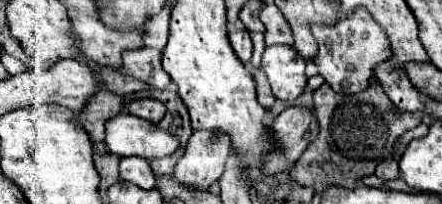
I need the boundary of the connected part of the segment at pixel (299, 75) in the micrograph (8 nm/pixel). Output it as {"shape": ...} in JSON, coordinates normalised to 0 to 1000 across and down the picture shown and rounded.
{"shape":[[[645,216],[604,225],[595,255],[590,333],[600,343],[618,461],[640,500],[663,500],[686,461],[695,373],[690,373],[690,284],[672,265],[667,235]]]}

